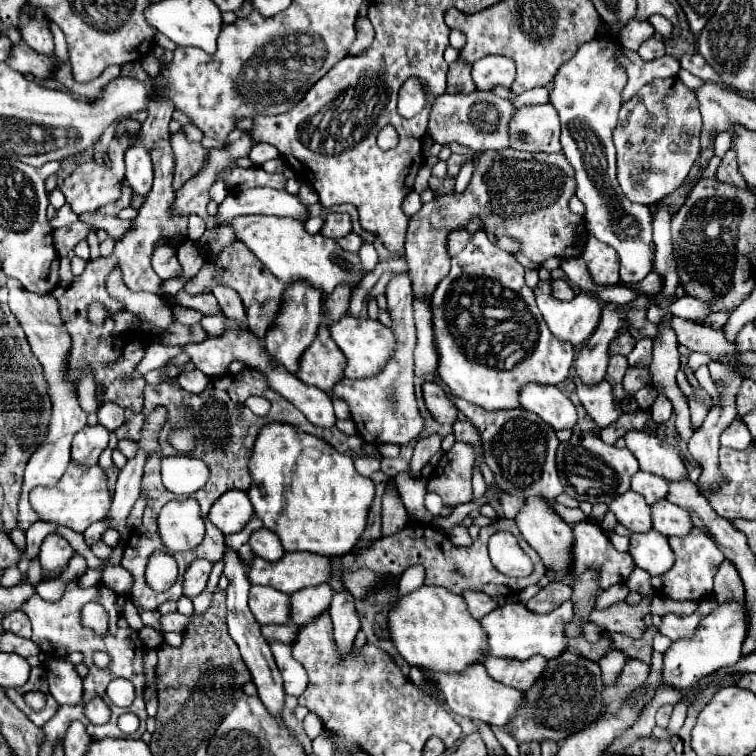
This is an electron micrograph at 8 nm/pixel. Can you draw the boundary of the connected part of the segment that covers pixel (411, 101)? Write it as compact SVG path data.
M417 77L405 81L405 85L401 85L399 89L399 115L401 117L413 117L419 111L423 111L423 107L427 107L427 99L429 93L425 89L425 85L421 85L421 81L417 81Z

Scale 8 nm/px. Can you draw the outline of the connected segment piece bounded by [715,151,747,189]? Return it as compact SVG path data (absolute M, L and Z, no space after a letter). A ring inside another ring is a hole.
M728 151L721 160L721 164L717 169L715 177L721 183L739 187L739 189L747 189L747 183L743 181L743 177L737 171L737 163L735 163L735 153Z

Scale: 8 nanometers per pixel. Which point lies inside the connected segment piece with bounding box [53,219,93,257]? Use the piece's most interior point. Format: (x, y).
(65, 239)

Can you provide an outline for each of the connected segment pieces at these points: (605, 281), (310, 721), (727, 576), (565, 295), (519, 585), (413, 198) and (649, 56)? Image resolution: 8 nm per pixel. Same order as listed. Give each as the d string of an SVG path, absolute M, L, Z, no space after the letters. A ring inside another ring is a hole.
M589 237L581 257L585 259L587 269L597 285L617 285L619 283L617 253L609 245L597 241L595 237Z
M307 713L307 717L303 719L303 729L307 731L307 735L309 735L311 739L315 739L315 737L319 735L319 731L323 729L321 719L319 719L315 713Z
M723 561L719 565L719 571L715 575L715 587L713 587L713 597L721 603L721 601L745 601L745 591L743 591L743 583L741 577L737 573L737 569L733 567L731 561Z
M555 279L553 281L553 295L557 299L573 299L575 297L575 291L571 289L571 285L565 281L565 279Z
M501 519L489 527L481 527L479 539L473 541L473 545L465 549L465 547L455 547L447 535L439 537L439 529L435 529L431 525L423 527L423 523L411 523L405 529L401 529L397 535L381 537L371 547L365 547L361 553L347 553L341 559L341 571L339 571L343 589L349 591L353 597L361 599L365 595L365 591L369 587L373 587L375 583L379 583L383 579L397 581L407 567L421 563L425 567L427 585L441 585L457 595L463 593L465 589L473 589L473 591L483 591L491 597L493 595L511 597L511 595L519 593L521 589L525 589L527 585L537 583L545 575L545 565L541 565L541 557L537 557L537 553L531 551L529 555L533 559L533 573L529 577L507 577L507 575L499 573L491 565L491 559L487 553L487 541L489 541L491 533L495 533L495 531L509 531L509 533L515 533L515 537L519 537L519 529L517 529L515 521Z
M417 191L409 193L409 195L405 197L405 201L403 201L403 211L405 211L409 217L411 217L411 215L415 215L421 207L423 207L423 203L421 203L421 197L419 197L419 193L417 193Z
M647 39L647 41L639 47L637 53L641 55L641 59L653 61L653 59L665 55L665 43L663 43L663 41L657 41L657 39Z

